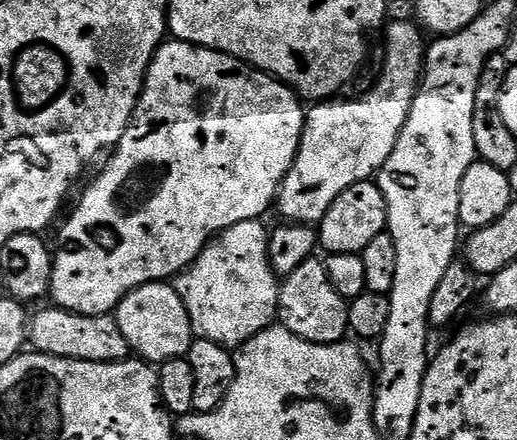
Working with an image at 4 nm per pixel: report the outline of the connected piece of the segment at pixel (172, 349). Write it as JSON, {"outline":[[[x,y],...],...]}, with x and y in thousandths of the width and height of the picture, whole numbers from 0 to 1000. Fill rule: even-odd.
{"outline":[[[331,643],[284,645],[261,655],[224,700],[221,711],[236,759],[244,766],[250,793],[269,816],[308,832],[323,818],[362,811],[375,770],[371,734]]]}

